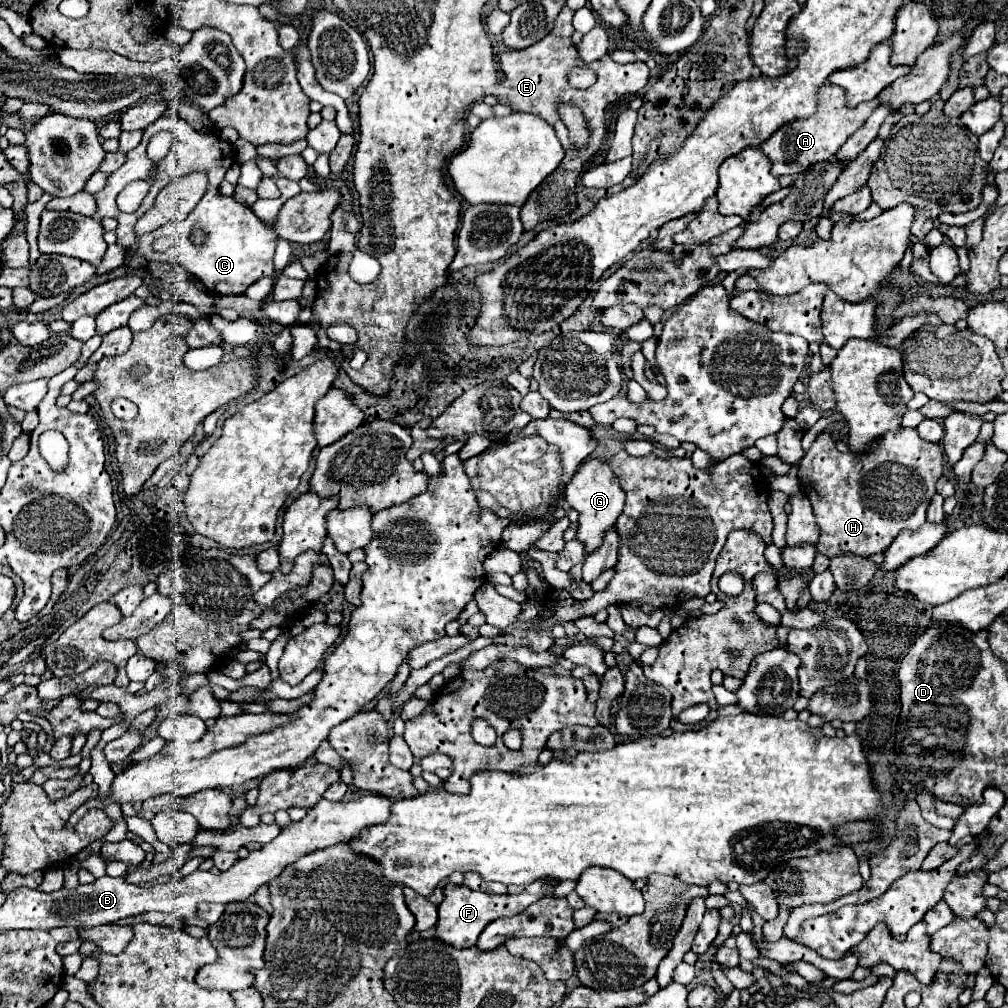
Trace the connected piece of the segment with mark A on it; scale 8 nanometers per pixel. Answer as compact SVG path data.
M828 82L820 88L818 102L820 106L814 116L804 120L792 120L792 124L778 128L764 144L760 144L762 152L772 160L772 174L776 178L784 174L800 174L814 162L832 160L844 144L844 140L848 140L848 136L852 136L852 132L856 132L866 122L866 118L878 108L876 100L850 108L846 104L846 92Z

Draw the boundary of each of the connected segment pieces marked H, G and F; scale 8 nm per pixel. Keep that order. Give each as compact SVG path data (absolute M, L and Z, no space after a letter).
M900 428L896 432L886 432L876 442L872 442L870 450L862 454L840 452L836 448L833 434L825 429L812 442L798 470L800 486L804 494L810 498L816 522L820 526L820 540L816 544L816 550L824 552L830 558L846 552L858 556L884 552L902 530L906 528L918 530L926 522L926 508L932 496L936 494L936 482L942 478L942 474L944 474L942 446L922 440L914 428Z
M590 458L588 462L584 462L578 472L574 474L574 478L570 480L570 484L564 490L564 498L566 502L578 510L580 518L578 518L578 534L576 538L580 542L584 542L586 546L586 554L596 550L602 544L602 534L604 530L608 530L610 526L616 524L616 518L620 516L622 508L624 508L624 492L614 476L614 472L608 468L606 460L600 458Z
M536 880L530 886L526 886L524 892L520 894L486 894L486 892L476 892L470 890L468 886L460 884L446 884L444 888L444 900L438 906L438 924L436 924L436 938L440 936L442 942L452 944L454 948L472 948L480 936L480 932L496 918L502 916L514 916L524 912L530 904L538 902L544 898L544 894L552 888L550 882L546 880Z

